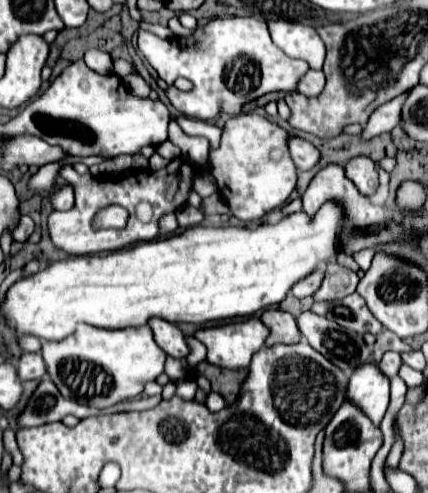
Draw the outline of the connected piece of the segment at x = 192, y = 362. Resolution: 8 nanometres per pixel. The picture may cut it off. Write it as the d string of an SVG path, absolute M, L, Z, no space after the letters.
M193 336L186 337L186 340L191 350L187 356L187 362L191 368L195 368L201 361L206 359L207 350L206 347Z

